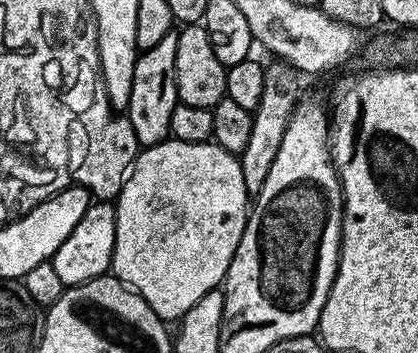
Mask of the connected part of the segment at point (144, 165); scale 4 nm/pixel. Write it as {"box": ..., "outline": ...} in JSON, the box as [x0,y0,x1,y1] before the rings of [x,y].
{"box":[110,140,249,320],"outline":[[[164,140],[158,142],[155,146],[149,146],[140,149],[139,155],[135,157],[135,163],[131,169],[131,174],[125,180],[125,184],[121,188],[117,201],[114,203],[115,207],[115,243],[113,244],[113,256],[111,257],[111,269],[110,273],[114,277],[118,278],[120,282],[131,287],[135,293],[140,294],[149,304],[149,308],[153,308],[155,315],[164,320],[170,320],[170,318],[175,318],[174,320],[182,319],[185,312],[189,312],[189,308],[193,308],[193,304],[197,304],[197,300],[201,300],[201,296],[205,296],[210,290],[216,289],[226,279],[227,269],[229,264],[233,260],[233,256],[237,252],[237,244],[241,240],[241,236],[245,232],[247,227],[247,215],[249,213],[249,196],[245,192],[245,176],[241,176],[241,164],[239,163],[239,158],[236,155],[229,153],[227,150],[223,149],[222,146],[216,144],[214,141],[209,142],[177,142],[174,140]]]}

